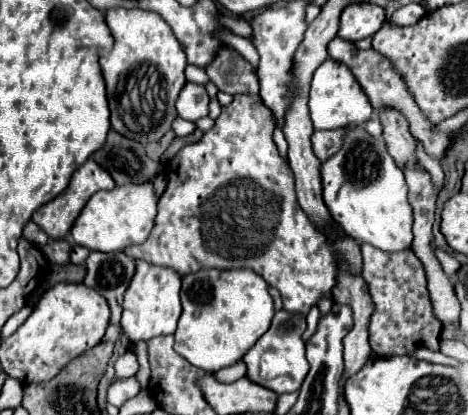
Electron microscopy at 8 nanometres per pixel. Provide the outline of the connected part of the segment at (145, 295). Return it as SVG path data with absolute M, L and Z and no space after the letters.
M136 261L136 275L124 295L122 311L122 329L124 335L132 341L150 341L158 335L172 335L180 319L180 275L168 267L148 265L146 261Z

